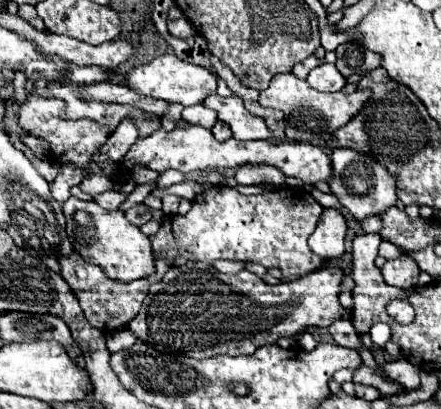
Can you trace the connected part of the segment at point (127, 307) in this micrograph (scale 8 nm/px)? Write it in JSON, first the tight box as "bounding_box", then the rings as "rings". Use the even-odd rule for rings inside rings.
{"bounding_box":[60,253,169,333],"rings":[[[78,253],[62,259],[60,267],[62,267],[62,277],[72,287],[74,295],[78,297],[80,307],[84,309],[84,315],[86,315],[88,323],[92,327],[104,331],[104,333],[112,333],[120,327],[126,327],[128,321],[140,311],[140,305],[142,305],[142,301],[148,293],[148,287],[160,281],[169,270],[168,264],[160,260],[156,261],[156,271],[151,276],[132,281],[132,283],[116,283],[114,279],[104,277],[104,271],[100,267],[86,263]]]}

